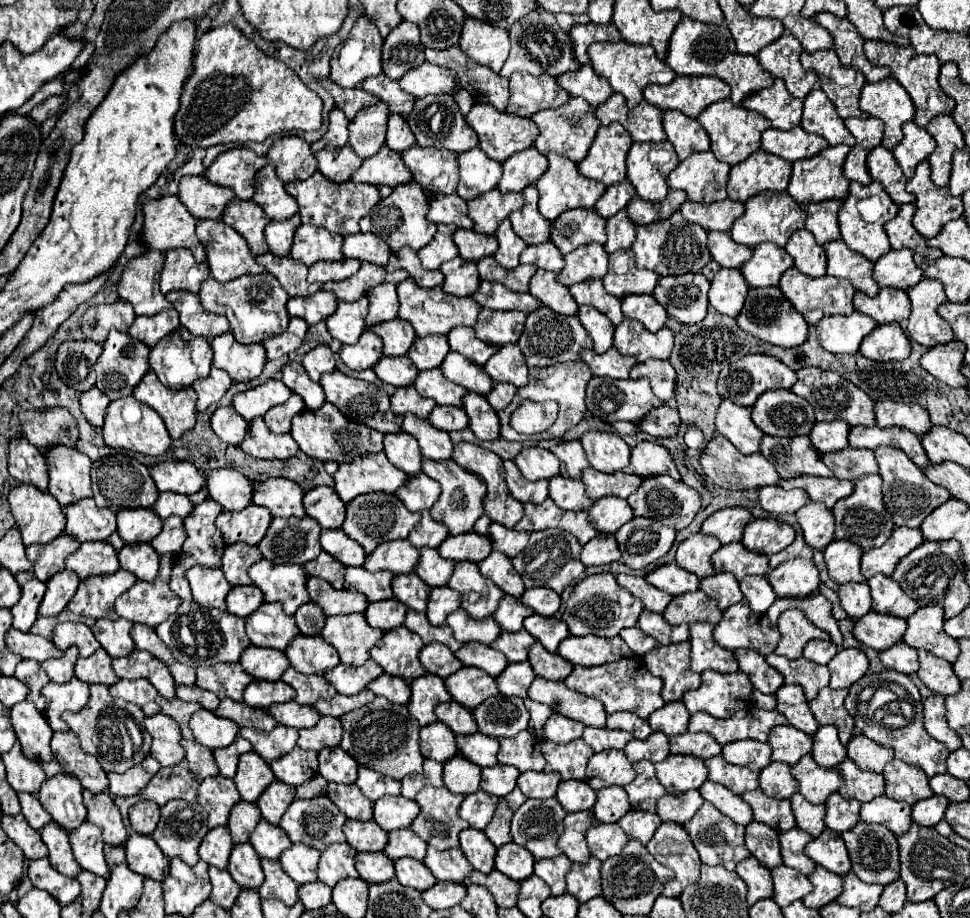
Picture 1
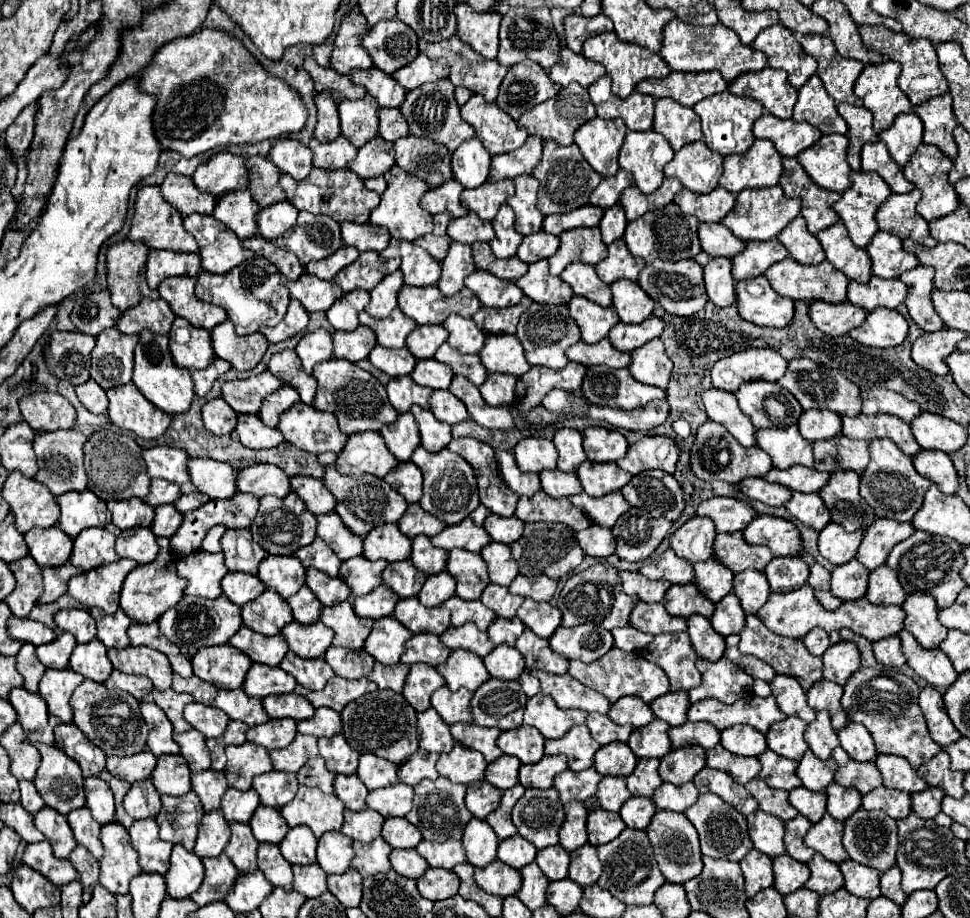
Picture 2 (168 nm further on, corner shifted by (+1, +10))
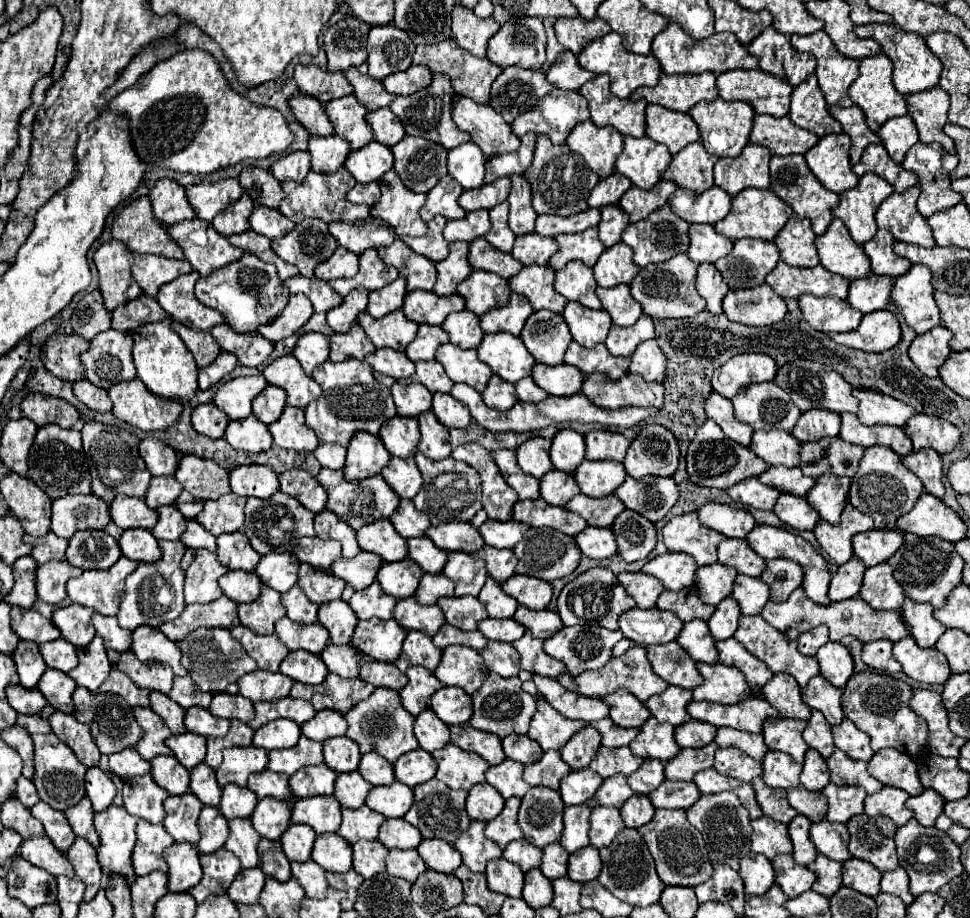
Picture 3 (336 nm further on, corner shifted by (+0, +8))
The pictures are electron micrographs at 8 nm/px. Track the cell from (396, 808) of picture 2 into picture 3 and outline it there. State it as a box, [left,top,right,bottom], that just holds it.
[366,782,414,818]

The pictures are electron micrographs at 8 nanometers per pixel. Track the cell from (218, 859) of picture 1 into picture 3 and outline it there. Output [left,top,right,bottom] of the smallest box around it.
[198,806,228,854]

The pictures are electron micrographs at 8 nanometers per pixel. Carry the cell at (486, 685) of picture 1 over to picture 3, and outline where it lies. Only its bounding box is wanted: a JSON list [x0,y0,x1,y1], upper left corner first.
[434,646,488,694]

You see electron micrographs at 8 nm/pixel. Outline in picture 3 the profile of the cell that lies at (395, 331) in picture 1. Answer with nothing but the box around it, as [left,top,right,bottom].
[358,310,418,350]

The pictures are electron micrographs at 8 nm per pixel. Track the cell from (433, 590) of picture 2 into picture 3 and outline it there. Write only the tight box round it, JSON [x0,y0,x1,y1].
[416,574,454,606]

